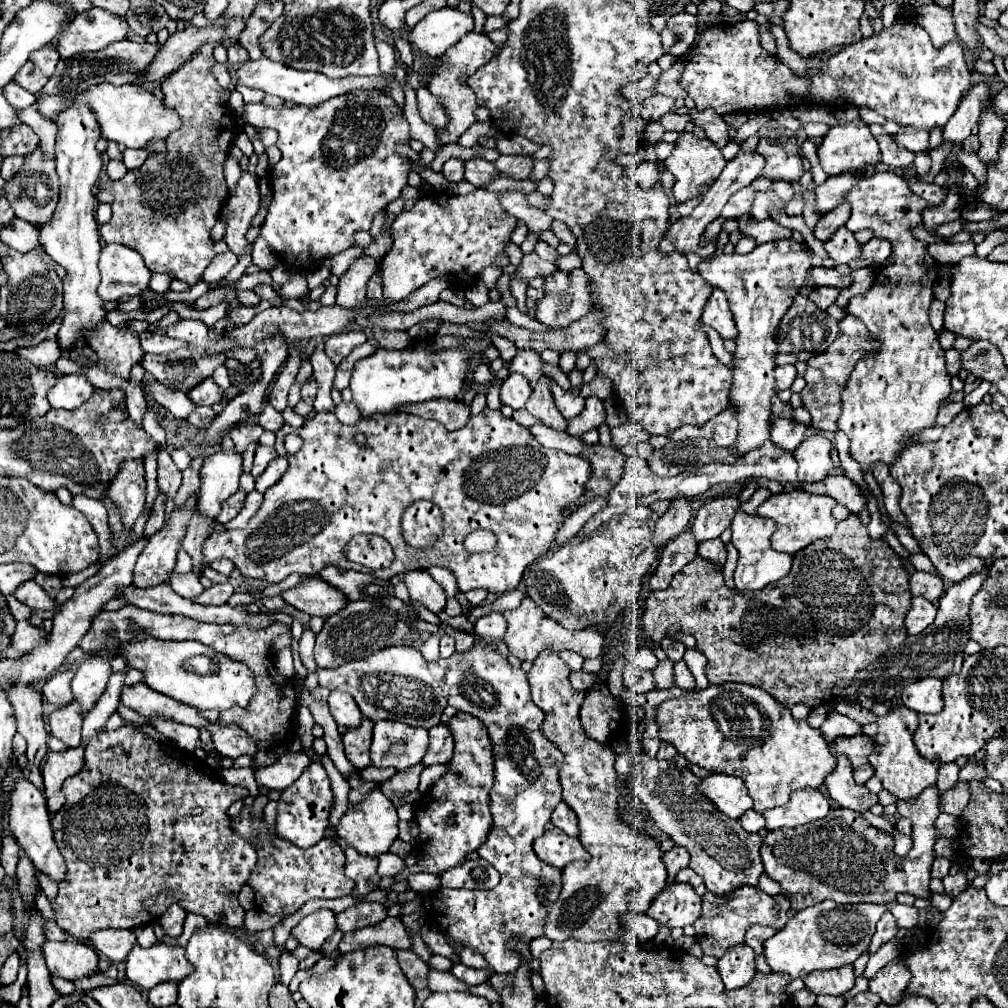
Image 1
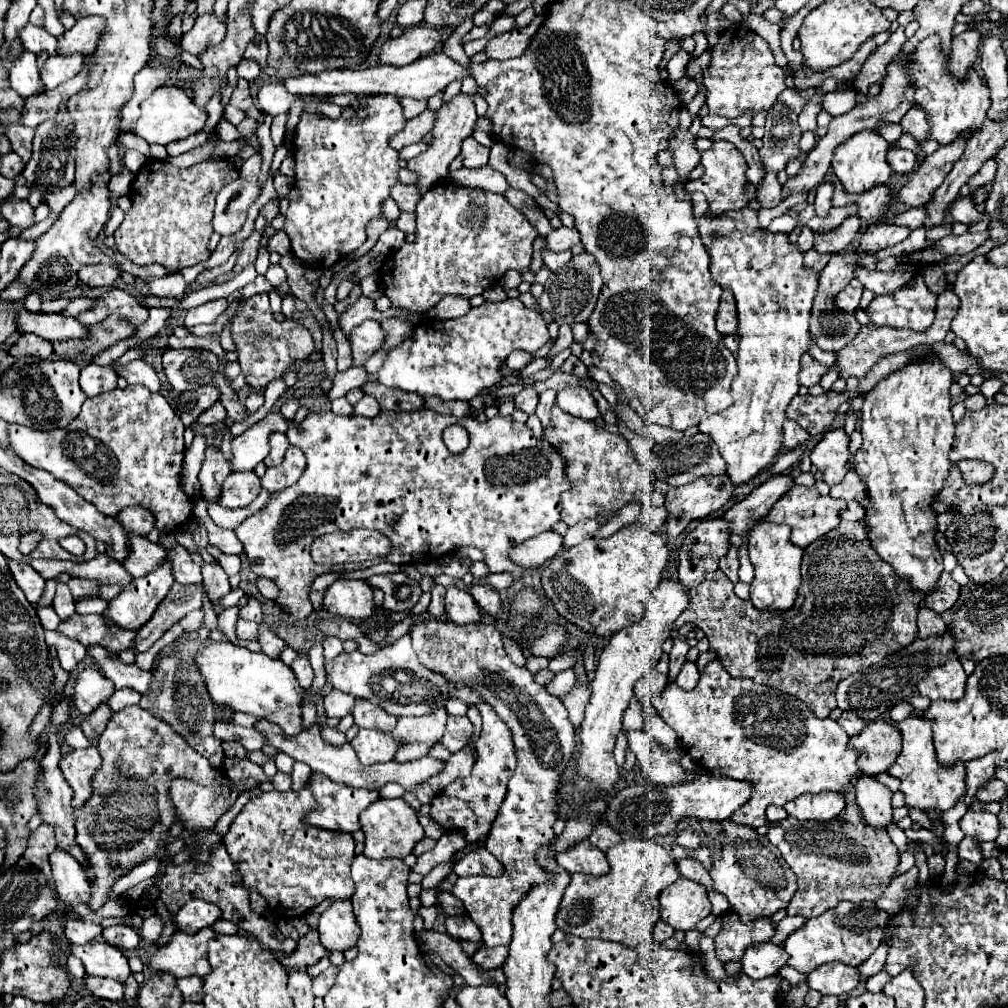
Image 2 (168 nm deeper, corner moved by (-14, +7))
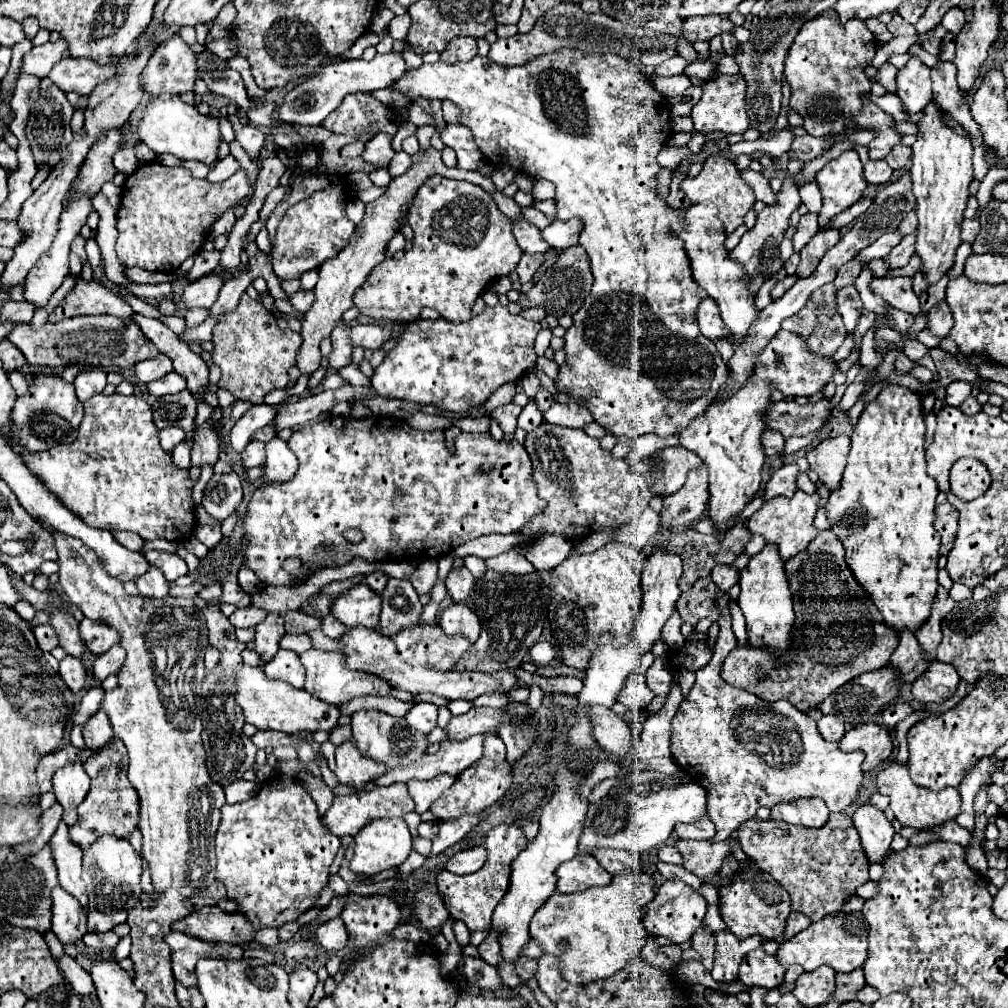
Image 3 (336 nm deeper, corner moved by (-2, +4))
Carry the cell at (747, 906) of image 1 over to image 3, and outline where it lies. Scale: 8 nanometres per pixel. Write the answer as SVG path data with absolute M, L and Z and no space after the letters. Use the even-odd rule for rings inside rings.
M716 932L716 954L714 954L714 968L712 978L716 982L734 982L738 976L738 960L746 956L746 952L756 950L762 942L760 936L750 936L744 940L738 940L734 934Z

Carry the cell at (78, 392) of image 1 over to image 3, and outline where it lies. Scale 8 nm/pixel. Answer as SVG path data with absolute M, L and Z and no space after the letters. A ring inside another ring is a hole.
M84 370L74 380L76 396L80 402L86 402L94 394L100 394L106 386L106 372L104 370Z

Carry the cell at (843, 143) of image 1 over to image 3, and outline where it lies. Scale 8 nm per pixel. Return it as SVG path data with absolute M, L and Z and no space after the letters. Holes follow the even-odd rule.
M846 150L838 158L830 160L816 174L816 182L822 190L822 210L818 214L820 226L828 226L832 216L860 200L868 188L856 150Z

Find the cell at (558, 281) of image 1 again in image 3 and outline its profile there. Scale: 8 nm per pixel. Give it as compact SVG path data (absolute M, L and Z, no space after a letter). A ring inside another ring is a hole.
M524 218L514 222L514 236L518 240L518 246L526 252L526 254L544 254L548 252L548 244L542 240L540 230L534 224L528 224Z

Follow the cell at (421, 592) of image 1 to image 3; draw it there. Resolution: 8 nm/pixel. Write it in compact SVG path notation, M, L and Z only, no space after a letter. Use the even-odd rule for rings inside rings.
M450 604L438 618L440 628L446 634L464 634L470 642L480 636L480 620L466 604Z

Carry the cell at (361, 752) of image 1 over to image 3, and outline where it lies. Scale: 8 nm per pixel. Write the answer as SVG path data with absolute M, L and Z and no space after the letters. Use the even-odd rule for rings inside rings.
M350 740L336 748L336 776L342 784L362 788L364 784L372 782L374 776L382 776L386 770L386 764L362 756L356 744Z

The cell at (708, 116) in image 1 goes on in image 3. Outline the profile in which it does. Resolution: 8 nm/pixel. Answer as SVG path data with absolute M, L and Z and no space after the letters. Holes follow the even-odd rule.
M746 168L746 170L742 170L742 178L744 178L744 180L750 184L750 188L754 190L756 200L762 200L764 204L770 204L770 200L774 200L774 192L772 192L766 176L762 176L762 174Z

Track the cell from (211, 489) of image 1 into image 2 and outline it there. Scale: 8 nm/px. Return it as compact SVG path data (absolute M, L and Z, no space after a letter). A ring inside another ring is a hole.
M268 413L262 421L252 425L248 431L232 439L234 459L230 461L232 471L248 471L254 469L270 451L268 435L272 431L288 429L288 421L280 413Z

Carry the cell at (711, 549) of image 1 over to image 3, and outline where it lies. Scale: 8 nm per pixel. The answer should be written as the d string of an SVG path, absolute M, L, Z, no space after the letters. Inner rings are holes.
M718 564L714 566L710 578L714 580L714 584L720 588L720 590L730 590L736 582L738 582L738 572L732 568L732 566L726 566L726 564Z

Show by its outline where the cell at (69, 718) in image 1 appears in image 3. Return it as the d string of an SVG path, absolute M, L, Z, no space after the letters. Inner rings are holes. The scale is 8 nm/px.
M98 710L86 724L84 724L84 740L86 740L86 748L96 750L102 748L104 744L110 742L110 738L114 738L114 732L110 728L110 720L106 716L104 710Z

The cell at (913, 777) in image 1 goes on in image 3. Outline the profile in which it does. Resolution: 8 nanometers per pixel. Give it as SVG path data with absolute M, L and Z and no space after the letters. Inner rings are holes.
M890 762L884 770L880 770L876 784L878 784L880 794L890 796L890 808L902 826L914 826L914 828L922 830L922 828L930 828L930 826L946 822L946 820L952 820L960 812L958 788L944 788L940 792L932 792L930 788L916 786L908 774L908 764Z

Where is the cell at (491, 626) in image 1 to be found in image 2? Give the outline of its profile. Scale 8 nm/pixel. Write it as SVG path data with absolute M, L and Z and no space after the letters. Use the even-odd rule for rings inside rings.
M474 583L470 585L470 595L476 599L476 603L490 615L498 615L502 611L502 601L498 597L498 593L488 587L488 585L480 585L480 583Z

